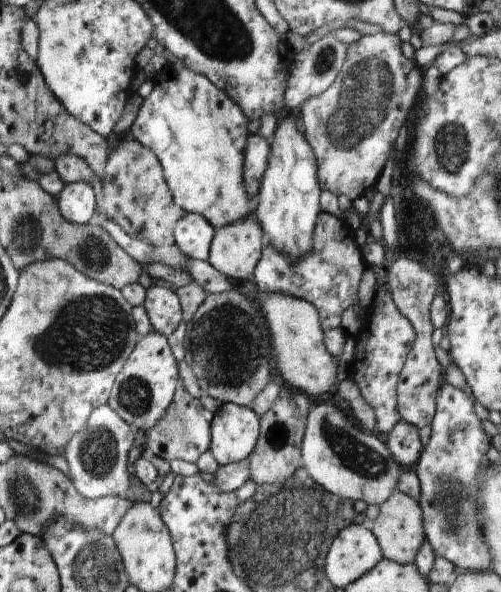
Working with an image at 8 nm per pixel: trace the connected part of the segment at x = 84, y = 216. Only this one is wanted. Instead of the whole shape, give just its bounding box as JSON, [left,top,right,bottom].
[56,182,98,224]

